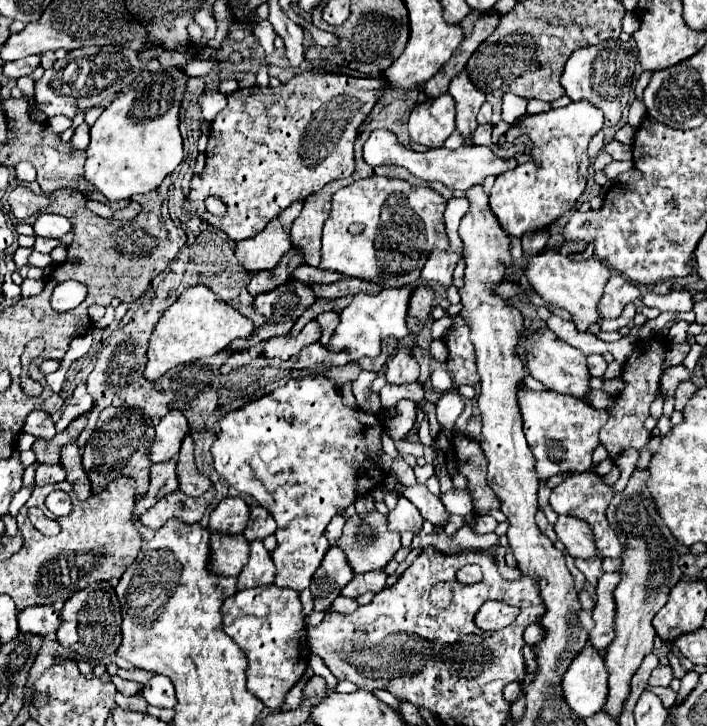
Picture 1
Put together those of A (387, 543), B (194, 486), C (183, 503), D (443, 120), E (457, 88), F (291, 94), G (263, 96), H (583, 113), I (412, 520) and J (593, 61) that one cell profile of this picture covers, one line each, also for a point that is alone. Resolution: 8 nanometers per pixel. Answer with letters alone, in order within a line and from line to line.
A
B
C
D
E
F G
H
I
J

